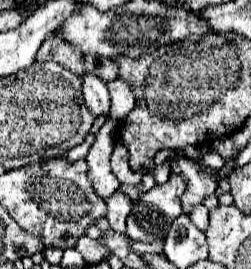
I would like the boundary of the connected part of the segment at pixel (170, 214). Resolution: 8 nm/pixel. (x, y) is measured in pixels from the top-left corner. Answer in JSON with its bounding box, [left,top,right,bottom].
[126,174,184,242]

